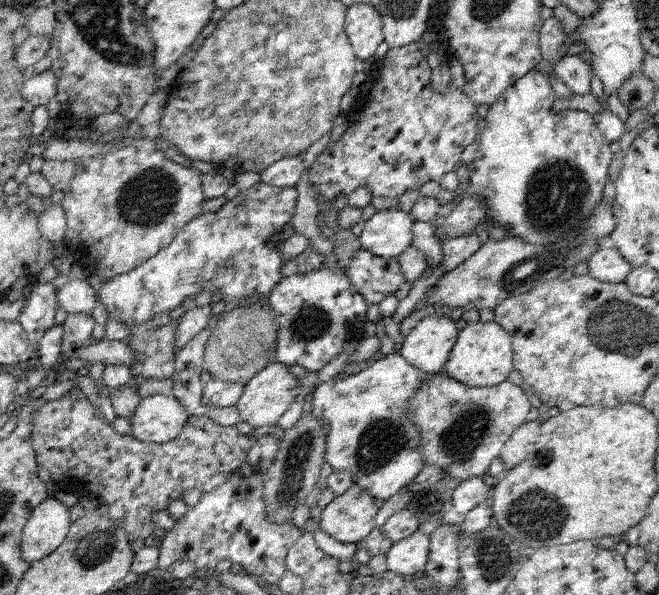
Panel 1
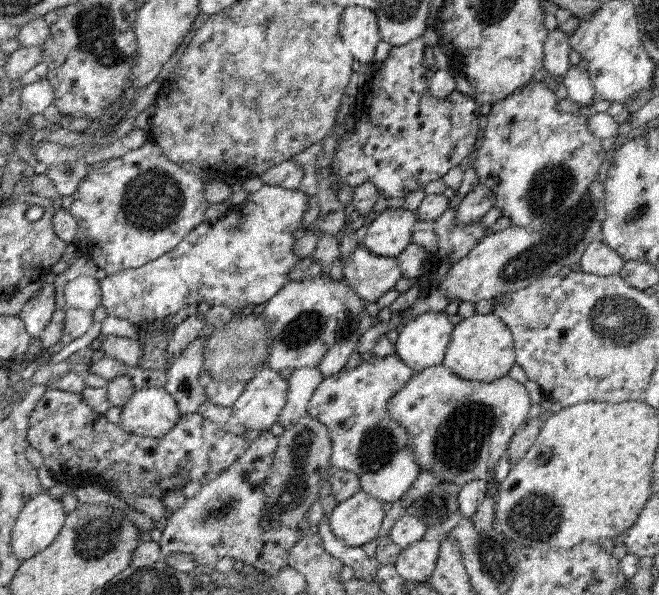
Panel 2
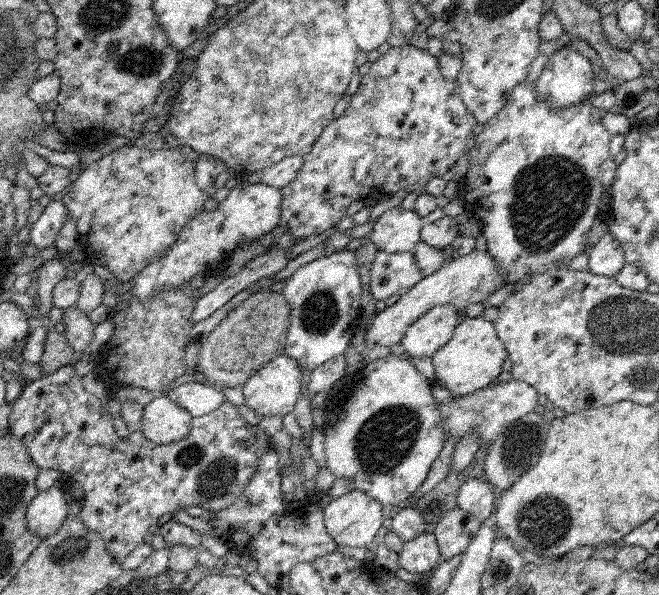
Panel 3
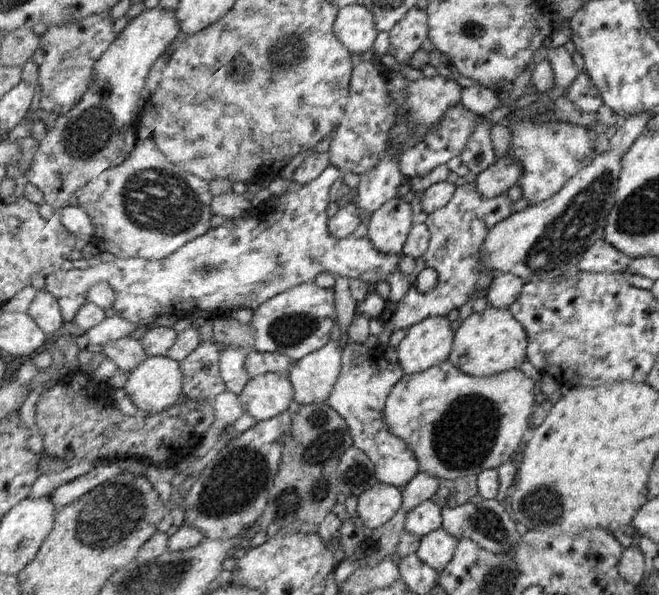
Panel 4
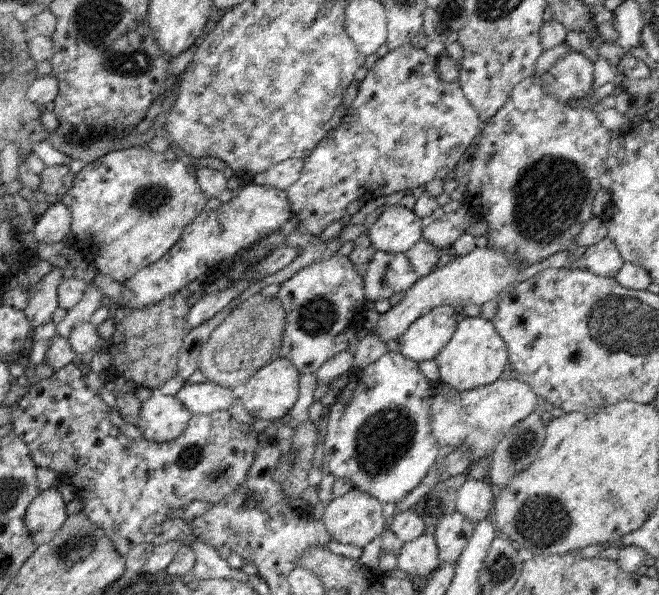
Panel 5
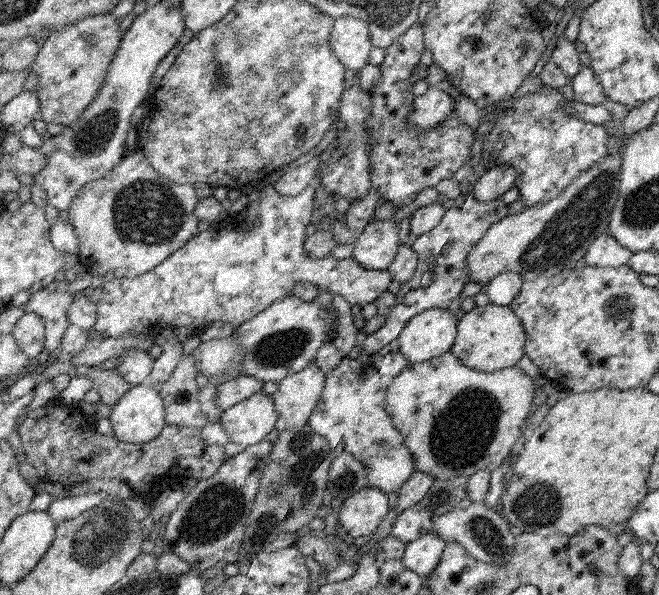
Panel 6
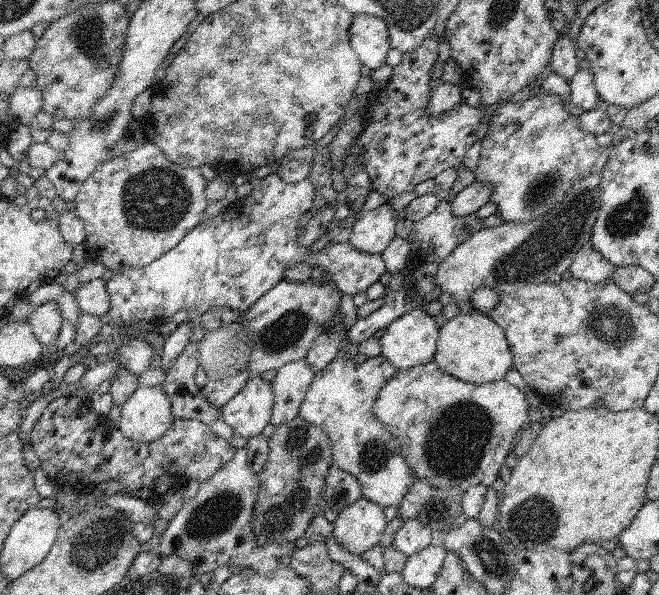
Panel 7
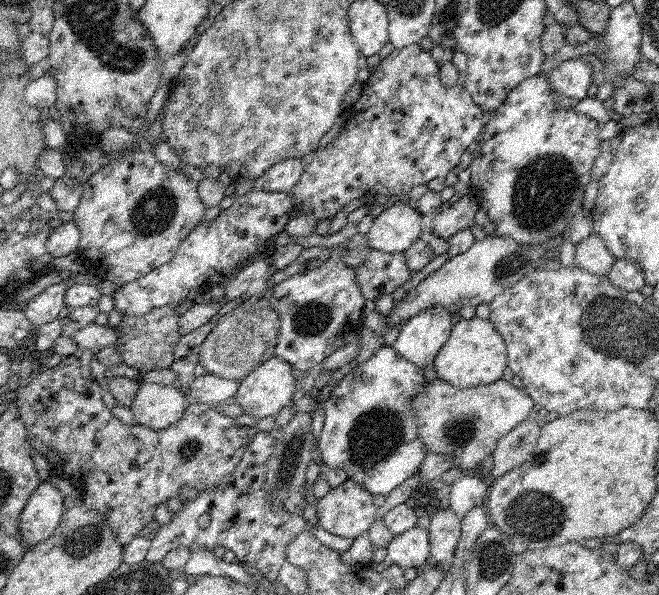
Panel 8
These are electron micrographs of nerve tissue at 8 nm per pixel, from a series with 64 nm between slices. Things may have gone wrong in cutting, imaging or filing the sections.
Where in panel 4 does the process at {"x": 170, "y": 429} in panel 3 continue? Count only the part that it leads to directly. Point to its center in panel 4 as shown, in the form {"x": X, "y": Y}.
{"x": 156, "y": 385}

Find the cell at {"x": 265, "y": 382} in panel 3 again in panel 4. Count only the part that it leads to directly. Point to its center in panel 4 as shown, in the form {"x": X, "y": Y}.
{"x": 267, "y": 396}

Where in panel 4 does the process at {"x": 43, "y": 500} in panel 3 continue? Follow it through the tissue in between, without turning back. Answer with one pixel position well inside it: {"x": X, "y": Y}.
{"x": 22, "y": 533}

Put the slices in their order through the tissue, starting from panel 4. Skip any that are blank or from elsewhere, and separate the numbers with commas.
4, 6, 7, 2, 1, 8, 5, 3

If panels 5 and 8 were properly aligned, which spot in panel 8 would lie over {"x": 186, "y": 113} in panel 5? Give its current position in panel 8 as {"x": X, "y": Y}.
{"x": 187, "y": 112}

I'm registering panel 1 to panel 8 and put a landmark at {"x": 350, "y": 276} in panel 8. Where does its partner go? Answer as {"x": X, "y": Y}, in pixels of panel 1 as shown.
{"x": 349, "y": 277}

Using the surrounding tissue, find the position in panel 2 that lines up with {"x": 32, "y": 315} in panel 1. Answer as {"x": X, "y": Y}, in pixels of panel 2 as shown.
{"x": 33, "y": 307}

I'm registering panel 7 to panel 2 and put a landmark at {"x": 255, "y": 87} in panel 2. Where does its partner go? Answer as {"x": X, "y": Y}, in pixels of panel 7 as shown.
{"x": 261, "y": 83}

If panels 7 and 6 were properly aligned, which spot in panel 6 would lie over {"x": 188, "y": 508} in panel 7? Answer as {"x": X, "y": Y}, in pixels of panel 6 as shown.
{"x": 186, "y": 511}

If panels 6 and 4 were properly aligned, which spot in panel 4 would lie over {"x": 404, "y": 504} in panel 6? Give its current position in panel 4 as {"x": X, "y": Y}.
{"x": 416, "y": 499}

